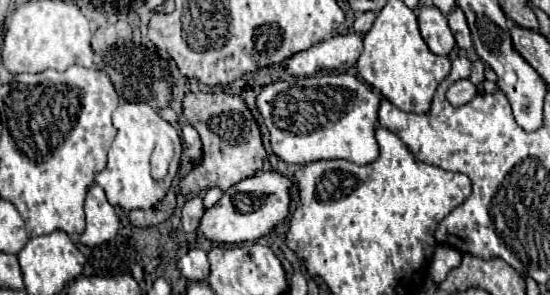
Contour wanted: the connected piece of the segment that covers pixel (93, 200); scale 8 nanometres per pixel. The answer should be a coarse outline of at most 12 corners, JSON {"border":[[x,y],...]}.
{"border":[[100,185],[90,187],[80,243],[92,247],[114,239],[116,209]]}

